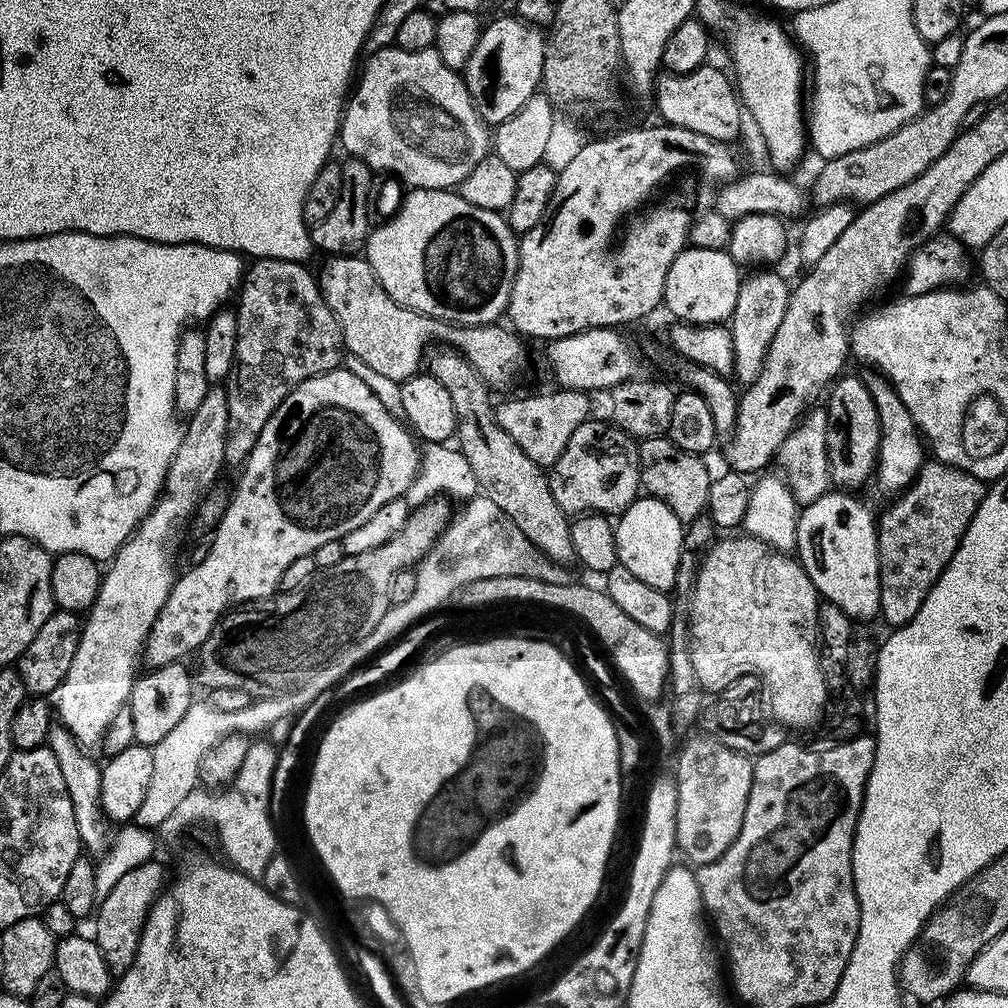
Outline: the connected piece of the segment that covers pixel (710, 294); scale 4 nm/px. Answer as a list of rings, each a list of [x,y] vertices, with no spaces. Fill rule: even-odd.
[[[685,247],[668,271],[666,308],[676,312],[675,319],[680,322],[727,321],[732,315],[732,304],[738,302],[741,279],[741,269],[723,251]]]

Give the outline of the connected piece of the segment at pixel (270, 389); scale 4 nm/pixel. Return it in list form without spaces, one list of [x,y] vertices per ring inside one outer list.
[[[256,258],[247,265],[246,271],[242,277],[242,283],[238,289],[238,297],[240,301],[234,304],[236,317],[238,318],[238,346],[236,347],[236,366],[232,369],[231,376],[226,381],[226,391],[228,393],[228,437],[226,438],[226,450],[224,451],[225,461],[243,462],[248,459],[250,450],[254,450],[254,446],[258,442],[258,434],[262,434],[262,426],[266,426],[266,422],[270,422],[270,414],[274,414],[274,410],[278,410],[278,406],[283,402],[296,387],[302,382],[306,382],[306,378],[314,378],[323,372],[329,372],[332,368],[337,367],[341,363],[340,352],[342,353],[342,330],[338,326],[338,318],[334,318],[334,314],[330,310],[324,300],[323,294],[320,292],[319,279],[298,260],[279,260],[278,258]]]

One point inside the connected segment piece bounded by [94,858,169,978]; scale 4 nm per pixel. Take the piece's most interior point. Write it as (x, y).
(120, 919)

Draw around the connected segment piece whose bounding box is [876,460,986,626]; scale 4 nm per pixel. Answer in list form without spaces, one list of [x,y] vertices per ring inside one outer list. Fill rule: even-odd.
[[[930,460],[920,468],[908,488],[893,499],[893,504],[884,513],[879,513],[876,541],[880,551],[880,616],[886,623],[892,624],[888,626],[909,624],[916,617],[922,602],[926,602],[930,590],[946,570],[950,558],[954,558],[964,531],[970,526],[978,506],[984,500],[985,491],[985,481],[949,464]]]

